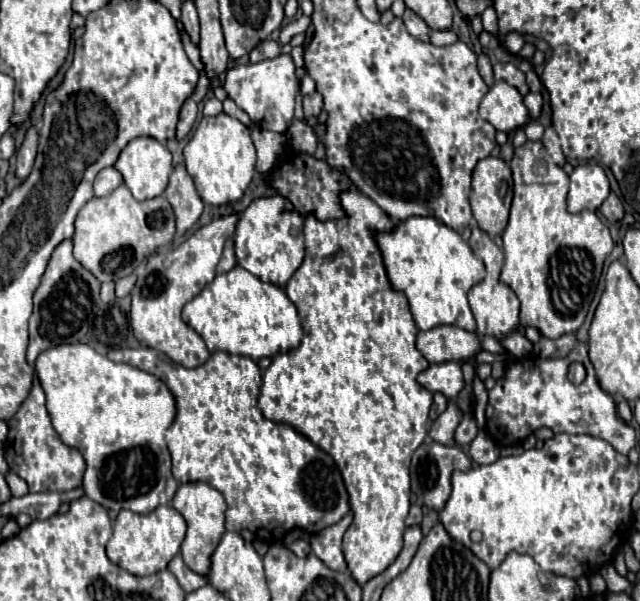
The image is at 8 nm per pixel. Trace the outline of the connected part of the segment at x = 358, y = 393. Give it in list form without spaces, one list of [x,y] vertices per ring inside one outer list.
[[[350,189],[346,193],[342,193],[342,207],[346,209],[348,217],[346,219],[334,219],[334,221],[318,221],[316,217],[308,215],[304,221],[304,237],[306,237],[306,257],[302,261],[302,265],[298,267],[298,271],[290,277],[288,285],[286,285],[286,295],[288,299],[296,305],[298,309],[298,317],[300,317],[300,325],[304,329],[304,339],[300,343],[300,347],[292,349],[286,355],[278,355],[272,359],[270,367],[266,369],[264,377],[262,377],[262,387],[260,387],[260,395],[258,395],[258,409],[262,411],[262,415],[270,421],[276,423],[286,423],[290,427],[294,427],[298,433],[302,433],[306,439],[310,439],[314,445],[318,445],[320,449],[324,449],[328,455],[332,455],[332,459],[338,463],[346,491],[350,495],[350,509],[352,509],[352,525],[346,529],[344,533],[344,541],[342,541],[342,551],[348,563],[348,571],[352,573],[352,577],[364,585],[364,581],[376,577],[378,573],[382,573],[400,553],[402,549],[402,535],[404,535],[404,519],[408,515],[410,509],[410,475],[408,475],[408,467],[410,467],[410,457],[414,453],[414,449],[424,441],[426,437],[426,423],[428,423],[428,411],[432,405],[432,393],[426,391],[418,381],[418,373],[424,371],[428,367],[428,361],[422,357],[422,353],[416,349],[416,325],[408,307],[408,299],[404,297],[404,293],[394,291],[390,287],[390,281],[386,277],[386,269],[382,263],[382,255],[380,249],[376,245],[374,239],[374,231],[390,231],[394,227],[394,223],[390,221],[390,217],[370,199],[360,195],[358,189]]]

